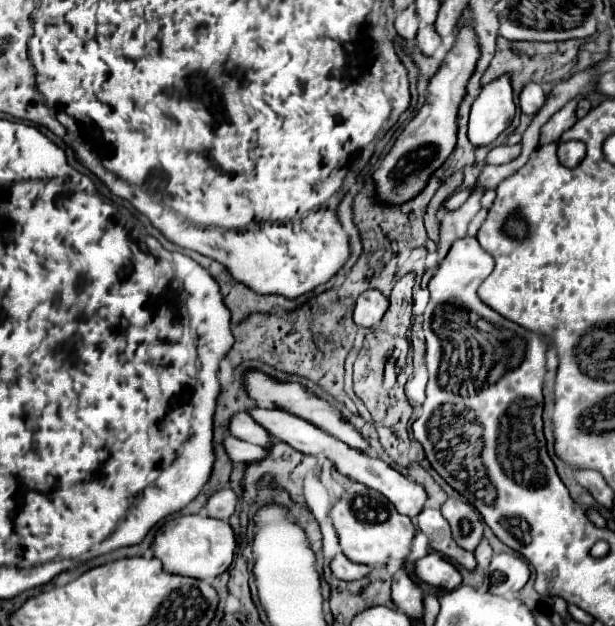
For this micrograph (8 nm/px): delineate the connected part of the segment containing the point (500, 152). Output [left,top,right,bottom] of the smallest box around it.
[485,144,521,164]

